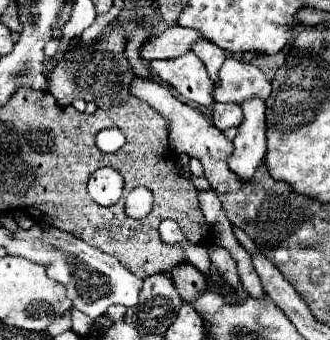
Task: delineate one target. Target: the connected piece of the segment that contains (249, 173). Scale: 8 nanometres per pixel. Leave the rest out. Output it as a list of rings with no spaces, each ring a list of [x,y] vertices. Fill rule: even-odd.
[[[259,98],[247,100],[241,104],[243,108],[243,124],[237,128],[237,136],[233,140],[233,152],[227,158],[231,172],[235,172],[241,180],[253,180],[259,164],[267,154],[265,140],[265,102]]]

